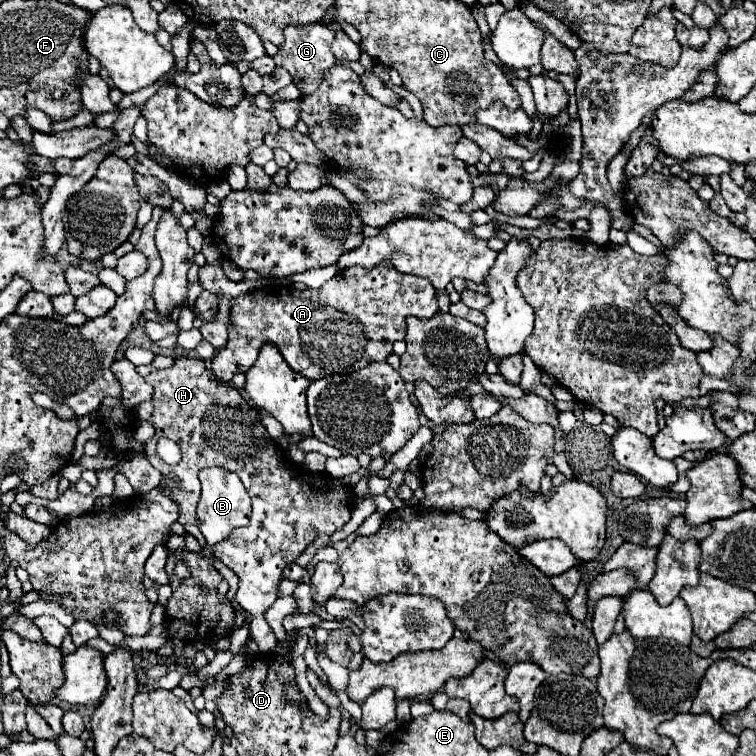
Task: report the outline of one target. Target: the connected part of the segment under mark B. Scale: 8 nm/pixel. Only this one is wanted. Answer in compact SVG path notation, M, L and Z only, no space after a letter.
M203 468L199 472L199 480L201 480L201 500L197 504L197 524L207 540L203 554L213 554L211 552L213 544L227 538L233 528L249 524L251 502L249 502L249 494L247 494L243 482L233 472L227 472L223 468Z

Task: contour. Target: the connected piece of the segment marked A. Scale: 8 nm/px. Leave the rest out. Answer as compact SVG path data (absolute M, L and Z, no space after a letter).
M381 262L375 268L351 266L337 272L329 282L319 290L295 290L289 286L269 286L253 290L245 296L239 296L231 302L229 314L229 342L223 350L217 352L211 370L221 380L229 382L237 372L245 374L257 360L259 348L267 342L273 342L283 354L285 362L299 374L309 380L319 380L327 374L351 374L361 370L371 362L383 362L393 352L393 342L405 338L405 318L419 316L431 318L437 312L437 292L427 282L427 278L401 274L389 262Z

